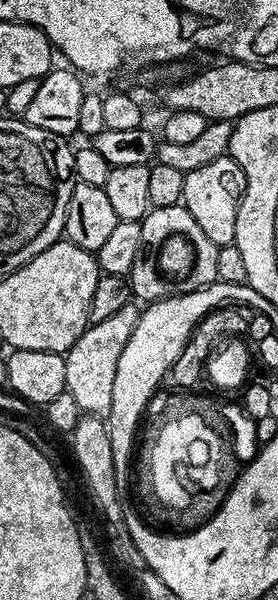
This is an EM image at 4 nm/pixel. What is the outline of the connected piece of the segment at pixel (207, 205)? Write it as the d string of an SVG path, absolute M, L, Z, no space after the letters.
M224 157L209 161L209 165L201 165L201 169L186 172L182 206L193 213L193 221L201 225L209 241L213 241L218 248L224 247L235 241L239 202L243 200L246 188L247 178L235 159Z

